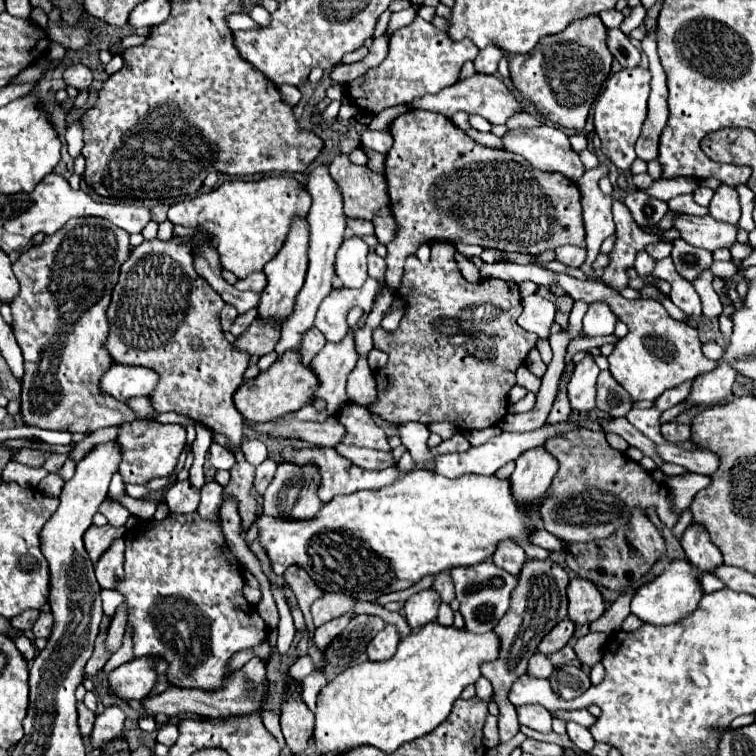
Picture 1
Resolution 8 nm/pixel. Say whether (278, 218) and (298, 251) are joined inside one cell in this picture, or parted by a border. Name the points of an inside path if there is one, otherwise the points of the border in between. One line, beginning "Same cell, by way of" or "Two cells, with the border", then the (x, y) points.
Two cells, with the border (263, 271), (268, 261), (271, 261), (276, 256), (276, 253), (280, 252), (295, 216), (307, 218)

